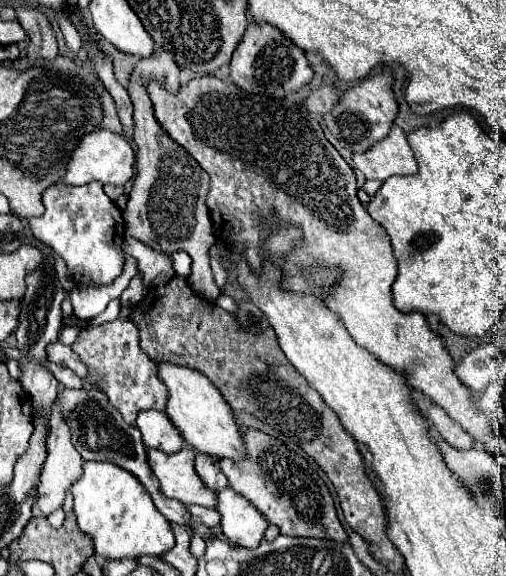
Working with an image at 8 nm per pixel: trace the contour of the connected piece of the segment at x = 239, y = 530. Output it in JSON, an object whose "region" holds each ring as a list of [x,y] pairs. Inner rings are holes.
{"region":[[[225,486],[219,492],[217,512],[221,514],[221,530],[233,544],[247,548],[261,544],[269,522],[247,498]]]}

